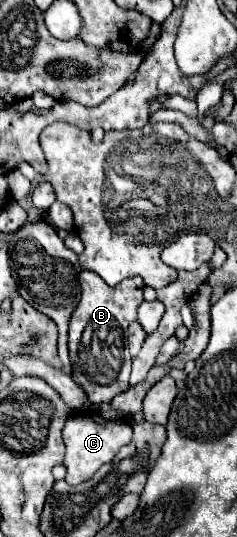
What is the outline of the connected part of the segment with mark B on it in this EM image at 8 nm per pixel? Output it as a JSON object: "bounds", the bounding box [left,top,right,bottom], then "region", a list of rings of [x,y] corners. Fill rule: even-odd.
{"bounds":[68,270,144,404],"region":[[[82,270],[80,286],[82,286],[82,298],[72,314],[70,332],[68,332],[72,378],[76,380],[76,384],[80,384],[86,390],[88,400],[92,404],[110,402],[116,394],[128,390],[130,386],[128,384],[130,356],[120,330],[128,328],[138,318],[136,310],[144,302],[142,296],[144,282],[140,280],[140,276],[134,276],[112,288],[104,280],[100,280],[100,276],[96,276],[94,272]]]}

